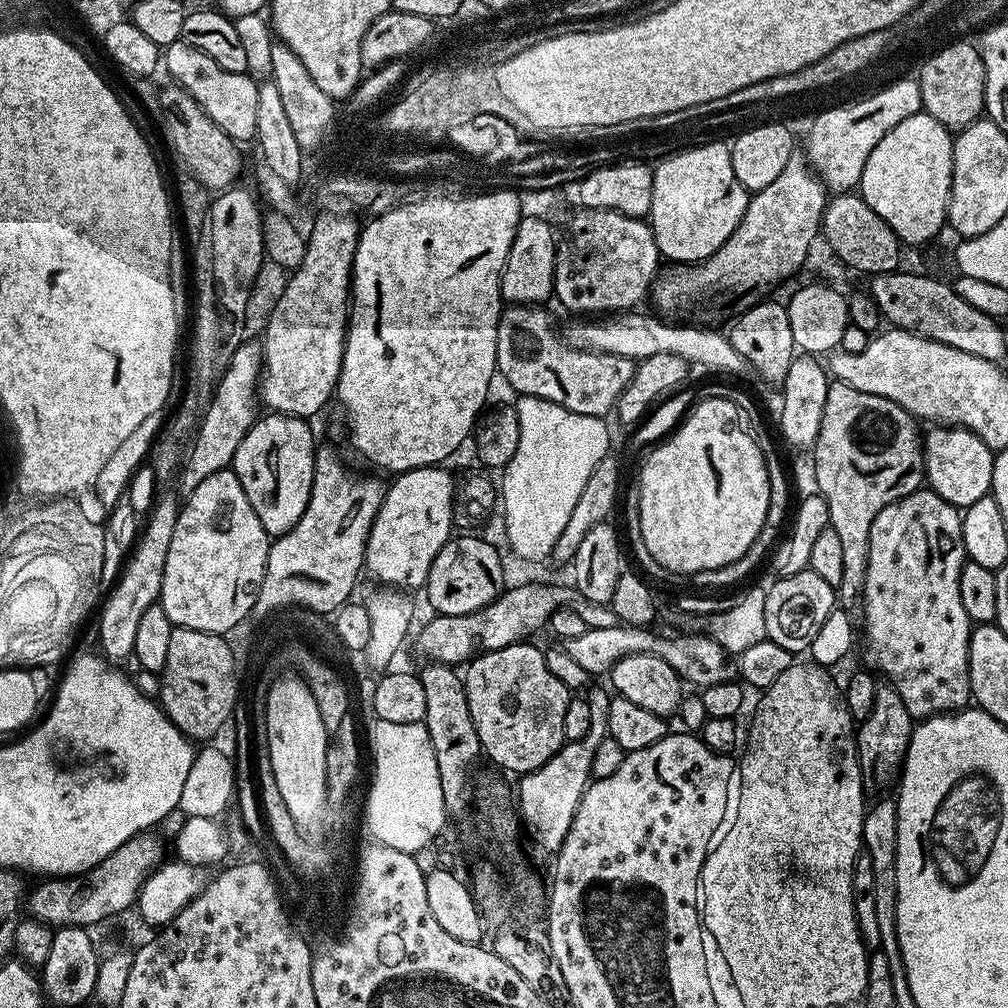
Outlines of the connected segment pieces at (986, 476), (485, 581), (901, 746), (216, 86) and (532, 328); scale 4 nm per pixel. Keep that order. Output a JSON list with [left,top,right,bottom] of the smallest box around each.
[[924,426,994,510],[426,534,506,616],[856,683,914,789],[162,40,258,142],[496,304,636,417]]

